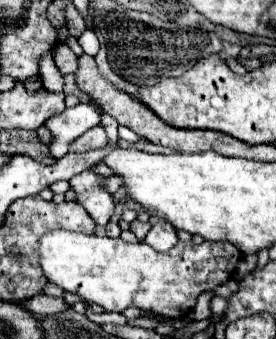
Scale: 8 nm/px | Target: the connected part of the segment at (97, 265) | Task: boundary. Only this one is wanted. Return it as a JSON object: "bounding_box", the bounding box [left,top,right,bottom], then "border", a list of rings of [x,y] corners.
{"bounding_box":[40,230,242,318],"border":[[[52,230],[40,238],[40,266],[48,282],[58,284],[66,292],[80,294],[88,304],[100,304],[106,312],[122,312],[134,306],[140,310],[152,310],[166,318],[182,318],[196,306],[196,300],[202,292],[214,290],[230,280],[230,276],[236,272],[238,258],[242,258],[242,252],[226,242],[178,242],[172,250],[162,254],[144,242],[128,244],[122,238],[96,234],[88,236],[68,230]]]}

